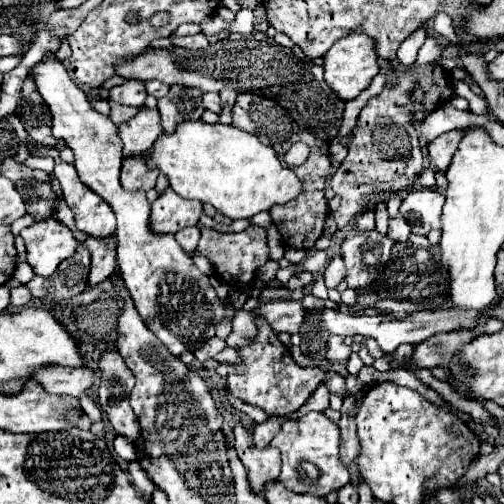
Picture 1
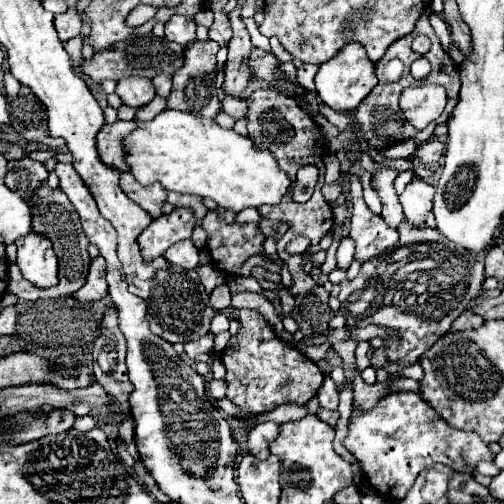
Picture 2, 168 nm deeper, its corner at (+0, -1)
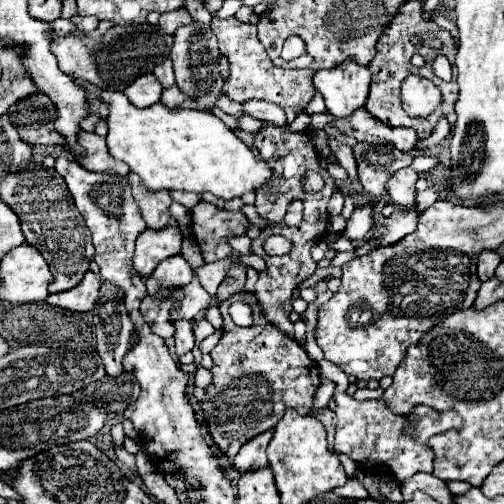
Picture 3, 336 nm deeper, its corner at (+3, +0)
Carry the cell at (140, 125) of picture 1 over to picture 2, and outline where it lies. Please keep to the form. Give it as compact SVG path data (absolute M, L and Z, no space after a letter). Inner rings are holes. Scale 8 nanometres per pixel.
M115 121L113 125L103 125L97 133L97 151L99 159L117 171L129 171L123 161L123 145L121 139L135 129L135 121Z

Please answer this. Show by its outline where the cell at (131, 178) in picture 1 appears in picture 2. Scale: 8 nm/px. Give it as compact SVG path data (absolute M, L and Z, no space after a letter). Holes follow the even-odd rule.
M121 173L121 189L123 193L129 195L129 199L133 199L139 207L143 207L151 215L151 219L163 215L163 203L167 199L167 191L159 187L159 183L151 187L143 187L133 179L131 173Z

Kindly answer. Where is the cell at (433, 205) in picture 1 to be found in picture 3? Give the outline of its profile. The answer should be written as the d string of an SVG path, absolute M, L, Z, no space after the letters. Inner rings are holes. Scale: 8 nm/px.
M402 168L388 180L386 188L388 188L388 194L396 206L400 206L400 208L414 206L416 180L418 180L418 174L412 168Z

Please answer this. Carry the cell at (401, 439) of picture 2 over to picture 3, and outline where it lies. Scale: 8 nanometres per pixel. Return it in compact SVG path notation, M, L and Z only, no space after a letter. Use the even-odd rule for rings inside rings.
M322 359L318 362L318 368L322 377L336 383L336 436L334 436L334 450L348 454L354 462L362 462L364 466L372 468L374 472L386 472L388 476L404 482L412 474L426 470L430 472L434 466L434 450L428 446L428 440L436 434L442 434L452 428L462 426L462 418L448 410L448 412L436 412L428 406L414 406L410 416L394 414L388 404L382 404L382 400L362 400L358 402L354 396L346 394L346 388L339 388L339 379L347 379L347 374L339 366Z

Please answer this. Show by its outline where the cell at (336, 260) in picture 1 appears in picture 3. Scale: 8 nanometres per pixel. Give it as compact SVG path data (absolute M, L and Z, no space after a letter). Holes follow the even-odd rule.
M358 206L352 216L350 216L350 222L344 230L344 236L350 240L350 242L362 242L364 236L368 234L370 226L372 226L372 208L370 206Z

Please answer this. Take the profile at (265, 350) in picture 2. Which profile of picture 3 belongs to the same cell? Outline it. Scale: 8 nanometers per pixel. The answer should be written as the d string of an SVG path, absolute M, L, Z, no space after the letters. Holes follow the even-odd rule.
M234 294L220 304L220 312L224 316L224 334L210 352L214 358L214 382L208 388L208 402L200 404L200 410L204 412L214 444L234 458L244 442L264 430L272 430L286 408L294 408L298 414L308 414L316 388L320 386L320 370L296 340L282 334L264 318L254 294ZM236 296L252 306L254 324L248 328L236 326L228 314L228 306L236 302Z

